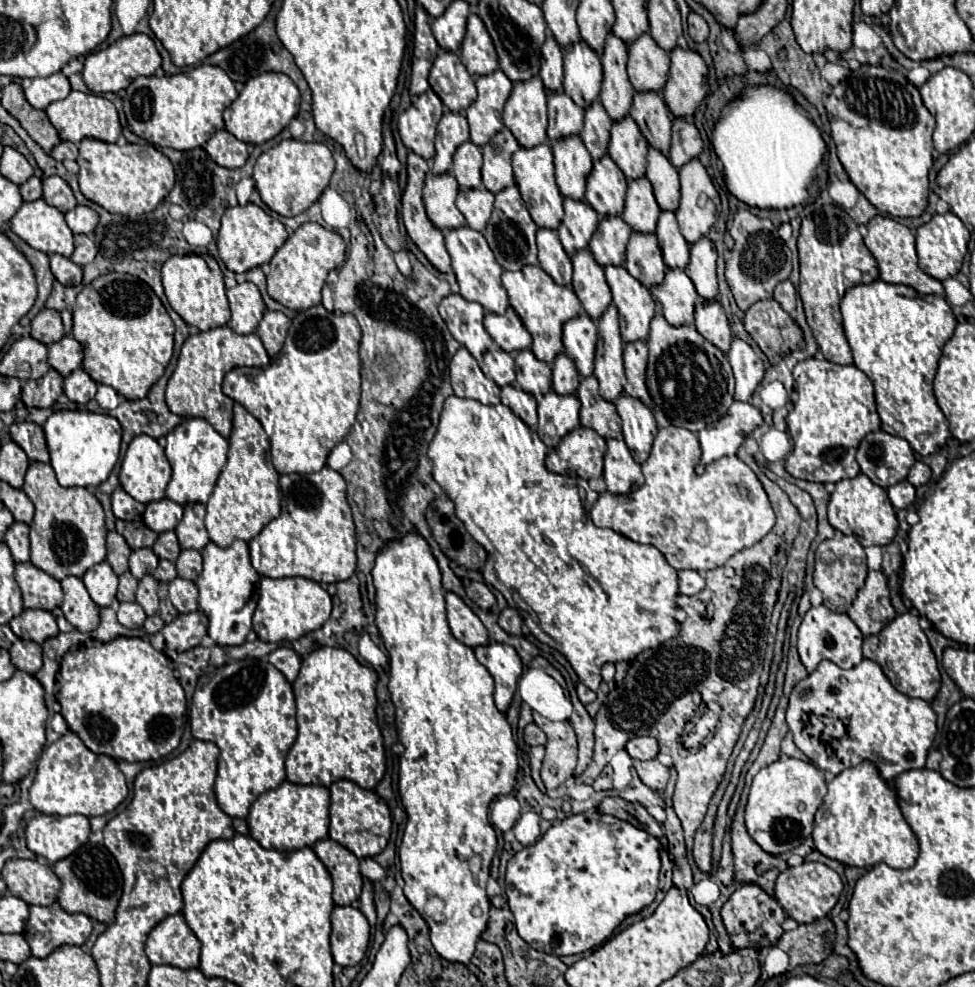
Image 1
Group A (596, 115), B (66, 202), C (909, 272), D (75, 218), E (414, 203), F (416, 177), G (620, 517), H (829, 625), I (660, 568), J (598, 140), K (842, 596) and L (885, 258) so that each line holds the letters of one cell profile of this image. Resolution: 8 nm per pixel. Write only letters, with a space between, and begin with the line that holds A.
A J
B
C L
D
E F
G
H
I
K

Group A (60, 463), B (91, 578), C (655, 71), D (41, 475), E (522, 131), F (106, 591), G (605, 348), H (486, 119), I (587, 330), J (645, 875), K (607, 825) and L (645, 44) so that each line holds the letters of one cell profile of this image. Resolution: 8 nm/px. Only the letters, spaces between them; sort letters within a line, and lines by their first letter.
A
B F
C L
D
E
G
H
I
J K

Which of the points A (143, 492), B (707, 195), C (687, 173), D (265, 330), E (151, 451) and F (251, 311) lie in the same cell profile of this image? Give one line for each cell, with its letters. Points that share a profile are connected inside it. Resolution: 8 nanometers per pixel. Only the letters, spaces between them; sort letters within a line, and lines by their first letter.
A E
B C
D
F

